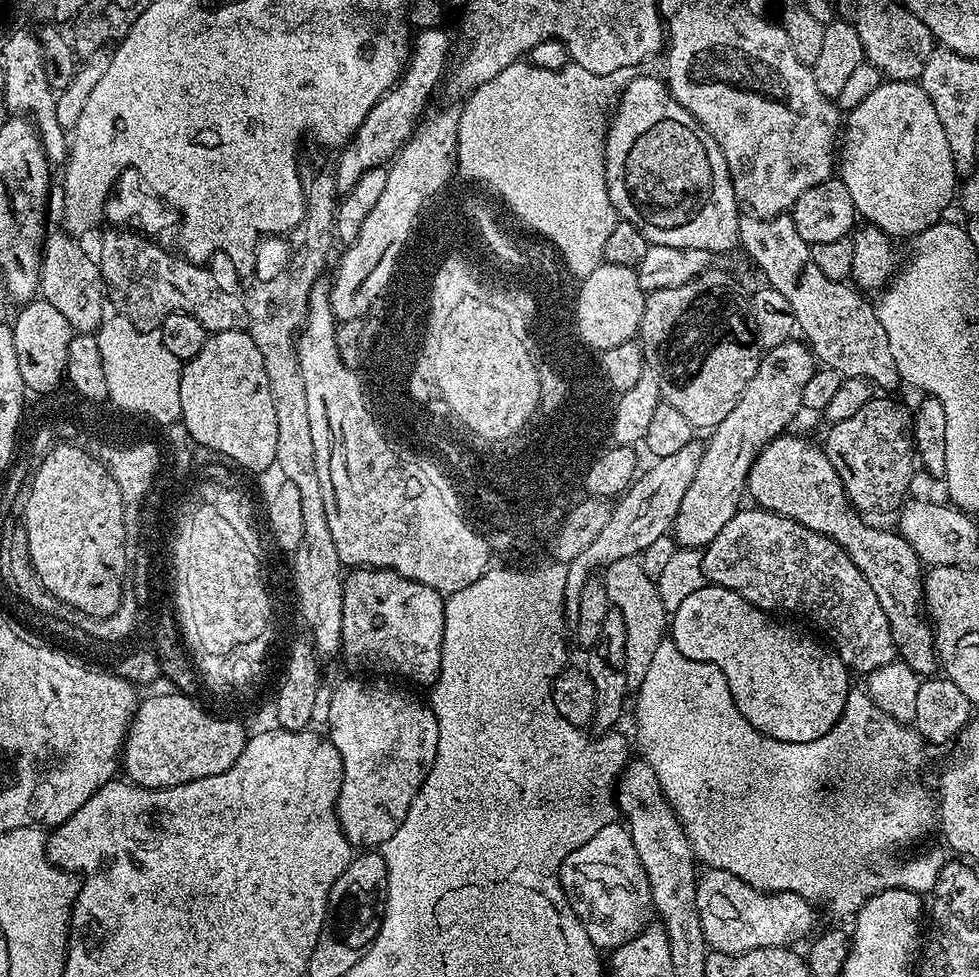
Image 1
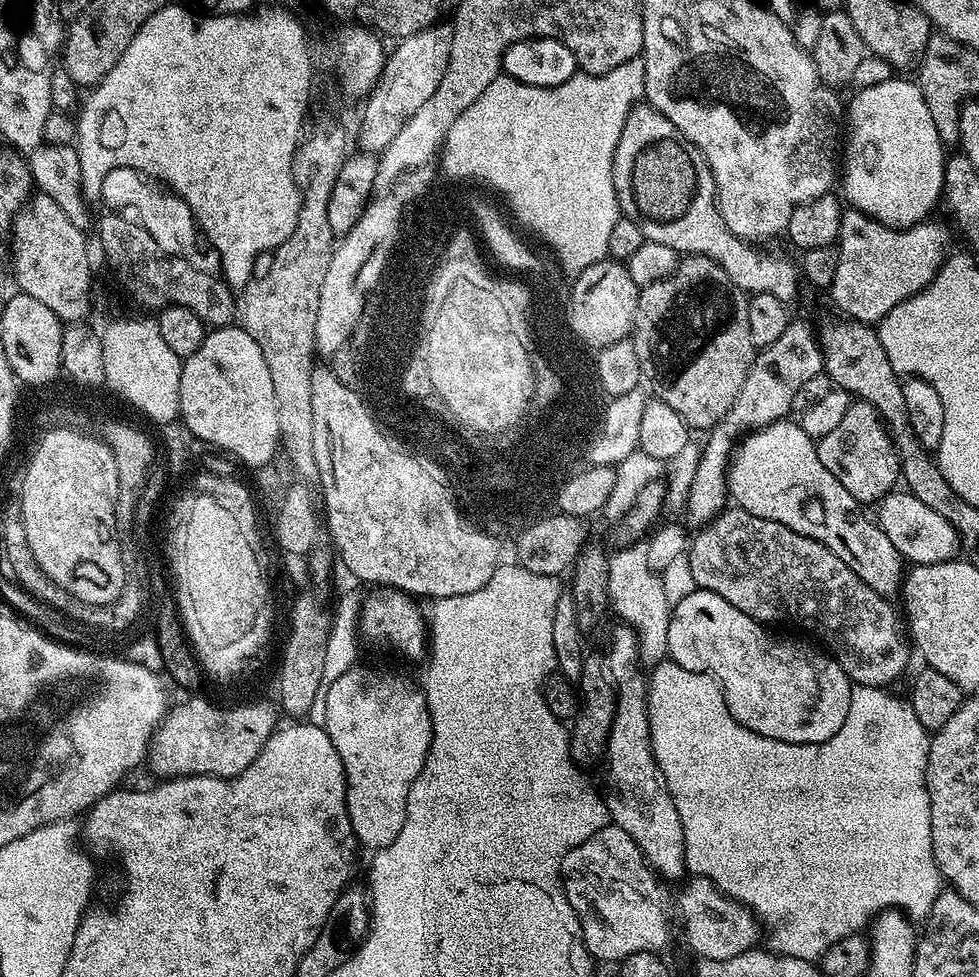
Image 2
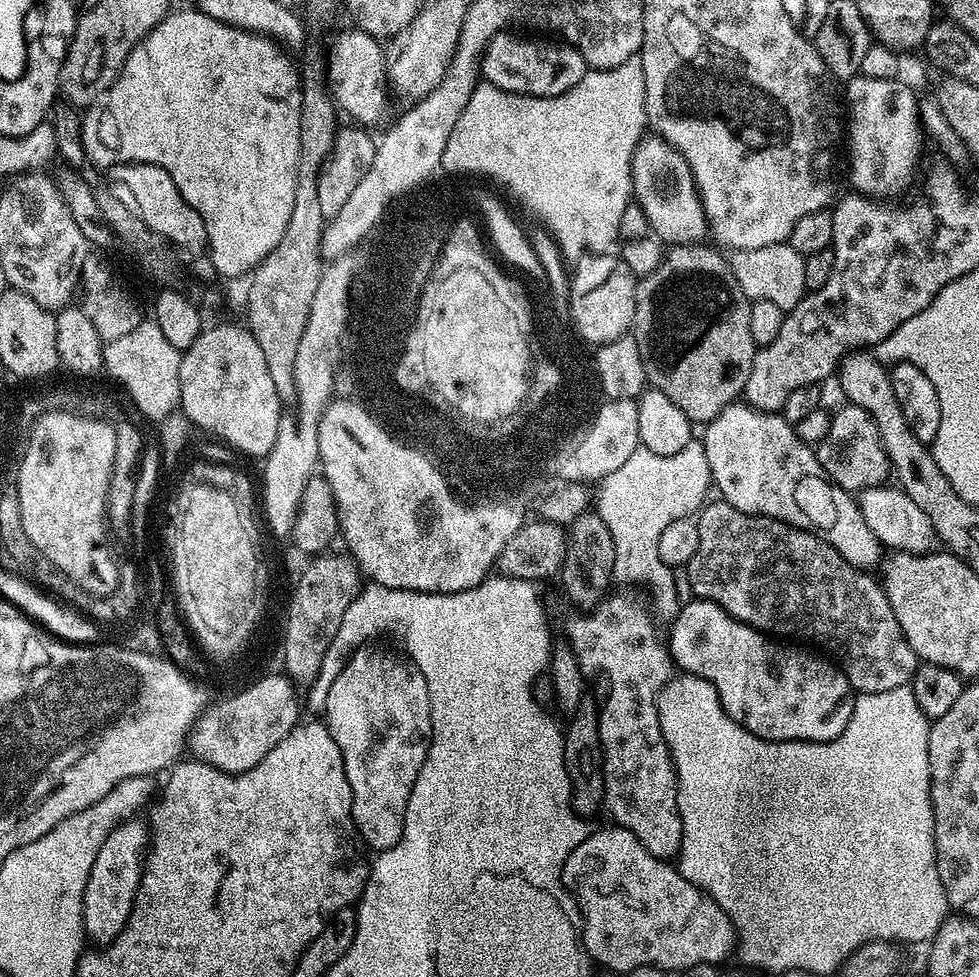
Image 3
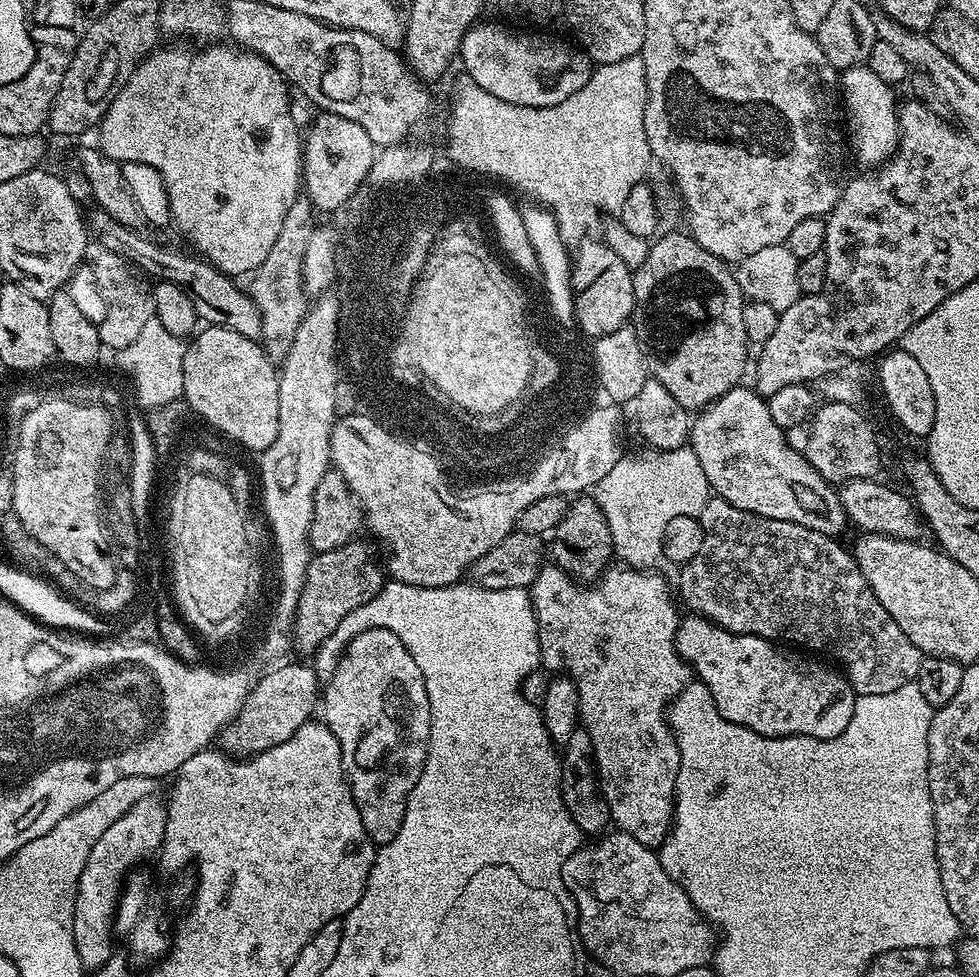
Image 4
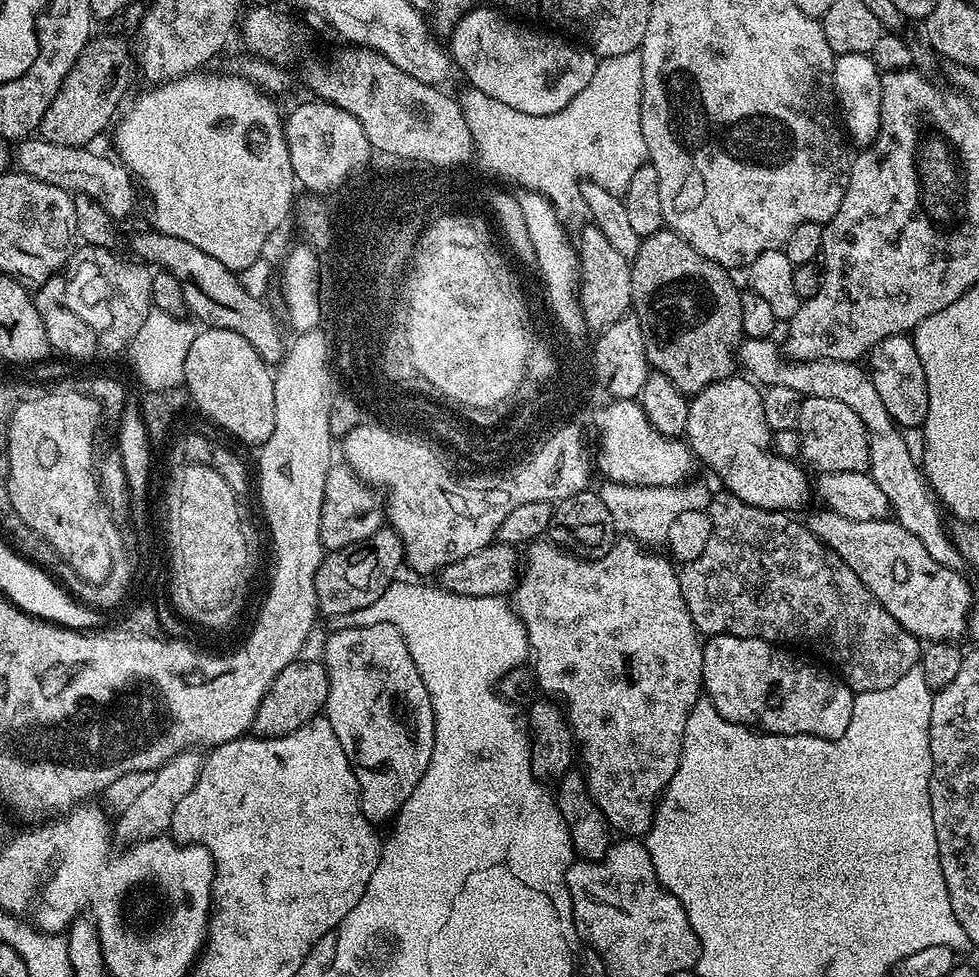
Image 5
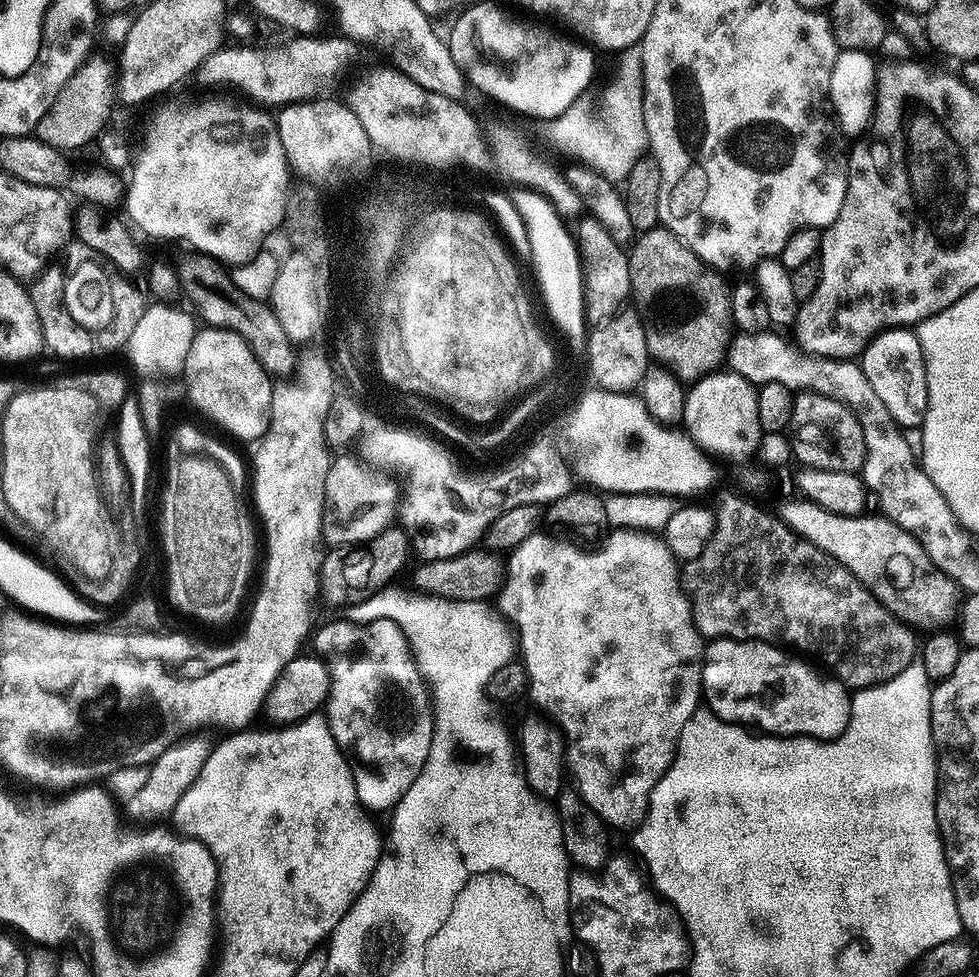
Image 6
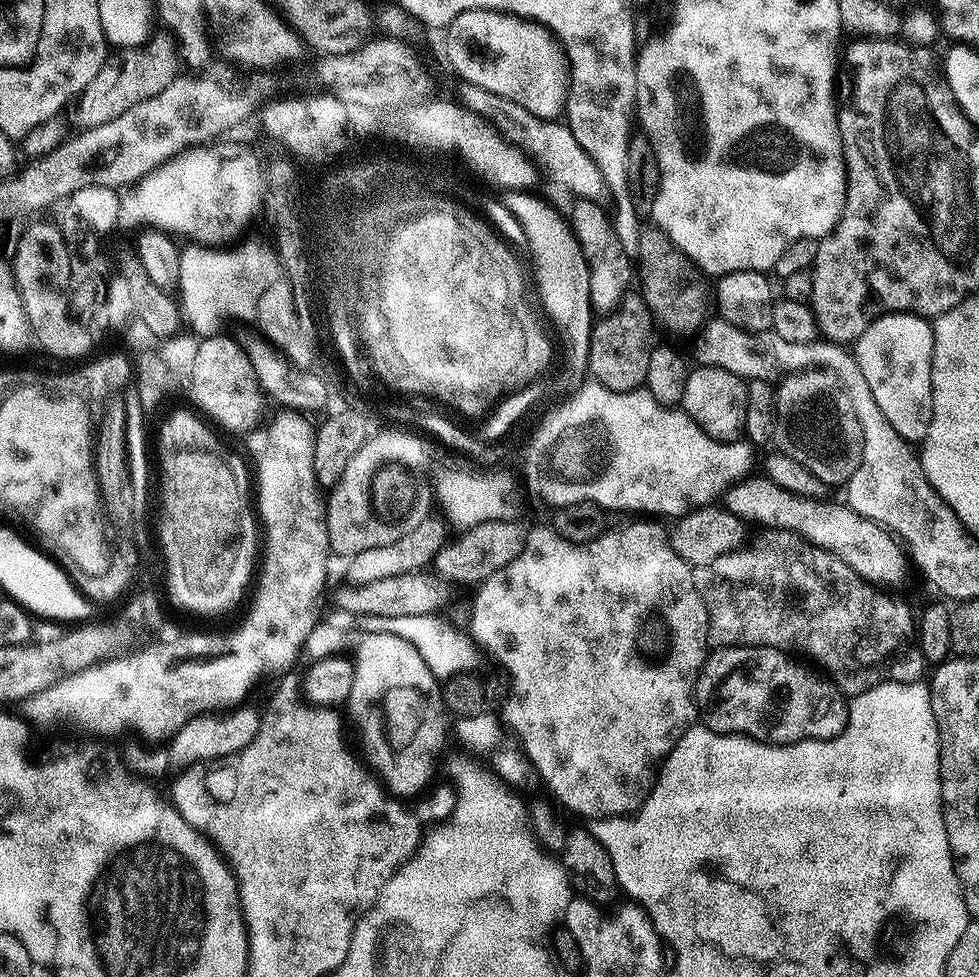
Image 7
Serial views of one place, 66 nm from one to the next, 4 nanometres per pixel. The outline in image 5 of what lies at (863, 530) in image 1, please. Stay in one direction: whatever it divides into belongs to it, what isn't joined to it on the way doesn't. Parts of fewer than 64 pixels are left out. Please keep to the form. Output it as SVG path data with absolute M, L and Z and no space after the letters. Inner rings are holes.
M733 374L727 380L719 380L691 397L688 406L688 421L684 436L686 443L692 450L692 455L700 460L721 480L723 487L731 494L737 496L744 504L755 508L764 508L767 512L791 513L791 508L800 508L810 496L810 476L803 472L792 460L784 456L772 456L768 448L770 429L766 416L762 414L764 401L761 389L751 379L743 375Z

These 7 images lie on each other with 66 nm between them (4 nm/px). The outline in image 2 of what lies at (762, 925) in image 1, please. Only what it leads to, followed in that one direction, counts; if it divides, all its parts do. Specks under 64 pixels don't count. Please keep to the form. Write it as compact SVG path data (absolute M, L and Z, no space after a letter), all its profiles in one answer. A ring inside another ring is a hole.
M692 876L684 886L685 888L680 892L680 920L684 923L684 944L696 955L696 958L700 960L734 958L738 954L757 947L756 935L761 935L762 928L747 906L731 900L714 886L714 882L701 876Z

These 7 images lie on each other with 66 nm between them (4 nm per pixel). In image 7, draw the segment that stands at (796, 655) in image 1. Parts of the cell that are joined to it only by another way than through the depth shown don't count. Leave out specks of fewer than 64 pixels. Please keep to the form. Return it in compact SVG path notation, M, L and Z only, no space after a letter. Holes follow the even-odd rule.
M777 648L709 651L696 682L695 694L703 727L715 732L751 736L764 744L832 740L848 724L846 697L831 679L817 674L811 667L803 668L799 663L803 664Z

